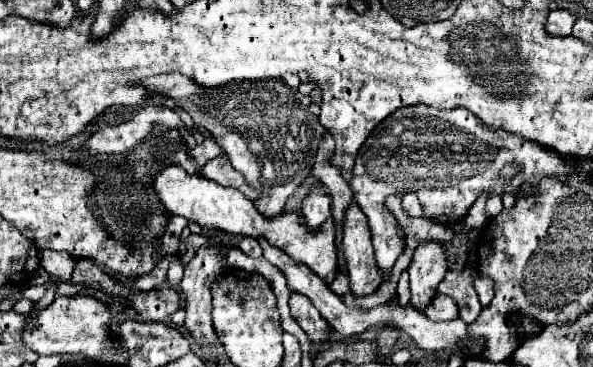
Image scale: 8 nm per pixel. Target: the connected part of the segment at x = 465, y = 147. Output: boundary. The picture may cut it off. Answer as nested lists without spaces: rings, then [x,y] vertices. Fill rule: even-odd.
[[[414,104],[398,108],[372,130],[358,152],[350,188],[360,210],[368,218],[376,264],[382,278],[388,280],[404,244],[398,238],[396,228],[388,226],[388,208],[384,206],[386,196],[414,192],[428,218],[448,224],[464,218],[482,192],[502,194],[508,190],[518,194],[524,182],[536,184],[544,174],[558,174],[564,178],[570,170],[572,166],[554,150],[544,150],[544,146],[534,140],[488,126],[462,106],[446,112],[428,104]],[[508,164],[518,164],[522,170],[510,182],[502,184],[500,172]]]

